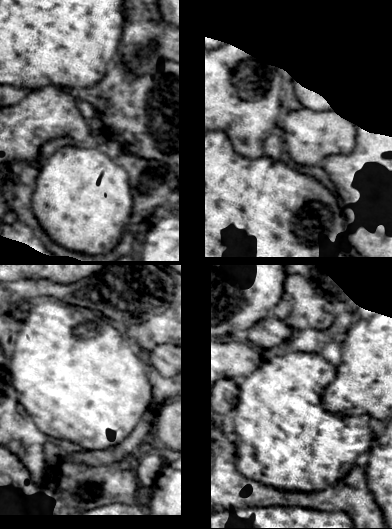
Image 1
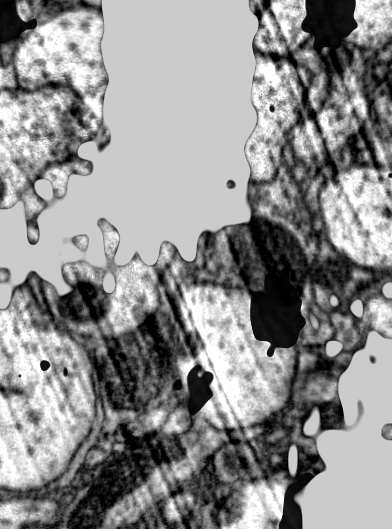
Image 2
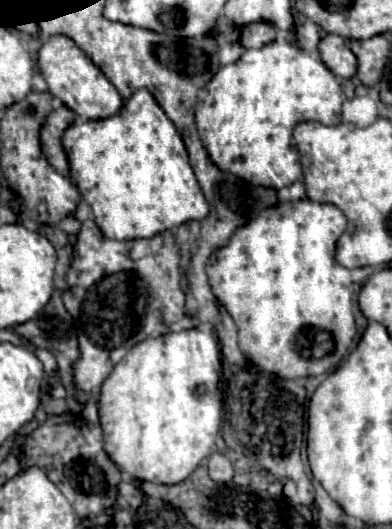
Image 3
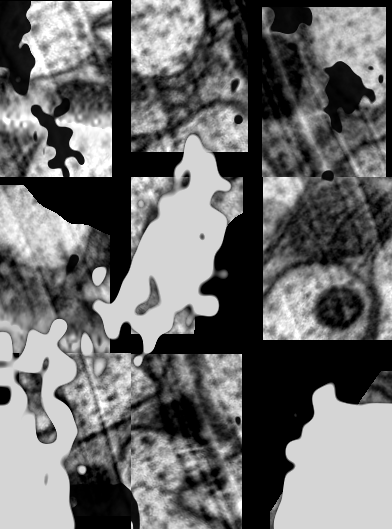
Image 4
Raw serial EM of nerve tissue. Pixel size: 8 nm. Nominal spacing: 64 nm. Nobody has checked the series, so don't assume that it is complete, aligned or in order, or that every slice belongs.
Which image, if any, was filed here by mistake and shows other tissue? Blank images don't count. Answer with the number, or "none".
none

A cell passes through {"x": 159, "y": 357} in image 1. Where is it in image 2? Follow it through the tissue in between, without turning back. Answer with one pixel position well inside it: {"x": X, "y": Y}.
{"x": 179, "y": 420}

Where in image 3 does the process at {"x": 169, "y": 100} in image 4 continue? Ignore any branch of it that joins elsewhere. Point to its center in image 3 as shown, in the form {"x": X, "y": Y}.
{"x": 70, "y": 225}

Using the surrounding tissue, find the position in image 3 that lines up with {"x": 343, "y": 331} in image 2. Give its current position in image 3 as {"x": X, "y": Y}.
{"x": 53, "y": 382}

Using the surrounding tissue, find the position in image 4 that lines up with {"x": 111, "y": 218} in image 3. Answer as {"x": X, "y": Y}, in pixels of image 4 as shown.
{"x": 210, "y": 120}

